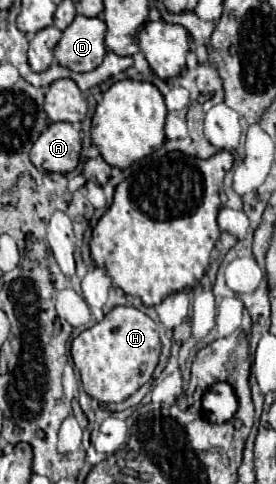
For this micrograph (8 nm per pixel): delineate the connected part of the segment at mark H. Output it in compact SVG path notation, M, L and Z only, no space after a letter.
M115 306L101 322L73 338L71 356L81 374L83 390L101 404L123 402L153 378L159 362L161 340L157 324L133 306Z

